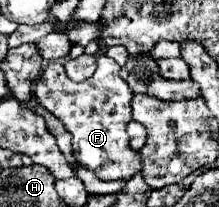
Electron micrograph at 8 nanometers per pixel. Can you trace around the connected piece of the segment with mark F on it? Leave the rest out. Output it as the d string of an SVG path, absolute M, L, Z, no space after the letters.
M97 56L97 70L85 82L73 82L65 74L61 62L49 62L47 70L35 84L37 102L53 112L73 136L73 156L87 170L103 180L131 180L141 172L141 154L131 150L127 138L127 124L131 120L129 86L119 76L119 64L107 56Z

